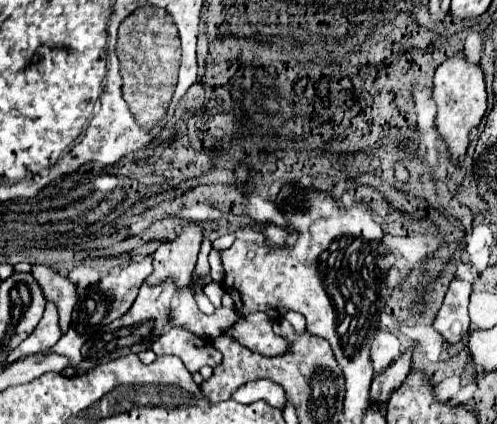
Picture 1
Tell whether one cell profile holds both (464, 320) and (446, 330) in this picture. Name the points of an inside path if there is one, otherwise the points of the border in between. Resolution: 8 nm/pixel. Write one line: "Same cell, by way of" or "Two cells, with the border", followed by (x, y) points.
Same cell, by way of (449, 320)

